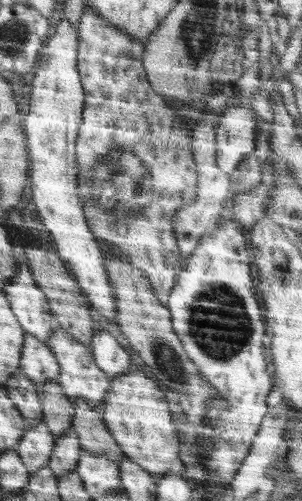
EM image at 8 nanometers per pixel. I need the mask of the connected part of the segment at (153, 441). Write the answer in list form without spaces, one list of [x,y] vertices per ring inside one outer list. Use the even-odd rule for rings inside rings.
[[[137,367],[112,377],[106,402],[99,409],[106,426],[123,449],[125,457],[149,471],[155,478],[165,473],[177,473],[187,478],[183,460],[179,458],[180,449],[176,429],[170,423],[174,420],[170,410],[170,404],[164,401],[164,393],[158,389],[158,385]]]

